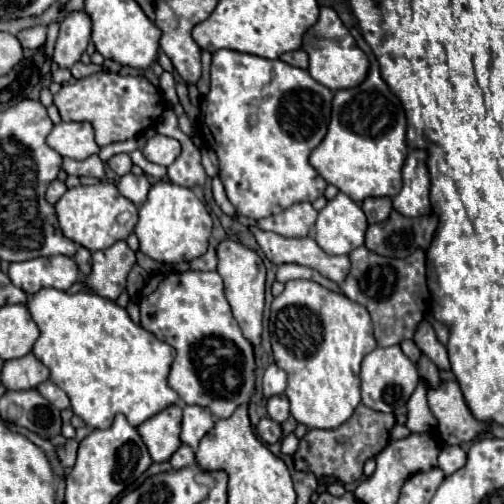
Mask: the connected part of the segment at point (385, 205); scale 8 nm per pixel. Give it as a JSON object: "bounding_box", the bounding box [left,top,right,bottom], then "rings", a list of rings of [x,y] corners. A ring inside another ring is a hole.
{"bounding_box":[361,198,393,224],"rings":[[[367,198],[367,200],[361,204],[361,208],[363,208],[369,224],[383,222],[383,220],[389,216],[389,212],[393,210],[391,198]]]}

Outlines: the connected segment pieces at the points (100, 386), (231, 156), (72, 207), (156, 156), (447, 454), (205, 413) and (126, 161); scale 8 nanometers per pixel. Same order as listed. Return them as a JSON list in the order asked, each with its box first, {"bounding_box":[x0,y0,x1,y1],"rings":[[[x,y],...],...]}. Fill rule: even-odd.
[{"bounding_box":[27,288,179,428],"rings":[[[43,288],[29,298],[27,308],[41,330],[33,346],[33,354],[49,368],[49,380],[69,396],[73,414],[83,418],[89,428],[109,428],[115,414],[125,414],[131,426],[139,426],[167,406],[179,404],[179,394],[167,386],[175,350],[161,342],[155,334],[147,332],[141,324],[135,324],[127,310],[117,306],[113,300],[95,296],[91,292],[67,294],[63,290]]]},{"bounding_box":[201,50,333,220],"rings":[[[217,50],[211,62],[211,88],[201,102],[201,120],[207,140],[219,156],[219,178],[229,202],[239,214],[259,220],[283,212],[295,202],[315,202],[323,196],[327,182],[309,164],[311,150],[325,138],[331,118],[333,90],[319,84],[303,68],[289,66],[283,60],[269,60],[235,50]]]},{"bounding_box":[55,182,137,252],"rings":[[[99,182],[95,186],[75,186],[75,188],[69,188],[63,194],[63,198],[55,204],[55,210],[57,210],[61,232],[69,240],[85,246],[91,252],[109,248],[111,244],[119,242],[121,238],[125,240],[133,232],[135,222],[137,222],[137,206],[131,200],[127,200],[125,196],[121,196],[113,182]],[[125,210],[131,214],[131,218],[123,224],[123,234],[121,234],[121,222],[117,218]]]},{"bounding_box":[143,136,181,166],"rings":[[[153,136],[147,140],[145,148],[143,148],[143,154],[149,162],[155,162],[155,164],[161,164],[161,166],[169,166],[181,152],[181,146],[175,138],[169,138],[169,136]]]},{"bounding_box":[439,446,467,476],"rings":[[[445,446],[441,448],[441,454],[439,454],[439,468],[445,472],[445,476],[453,474],[455,470],[463,468],[467,462],[467,454],[461,446]]]},{"bounding_box":[181,406,215,450],"rings":[[[183,406],[183,430],[181,430],[183,444],[187,444],[195,450],[199,446],[201,438],[213,428],[213,424],[215,424],[215,420],[207,408]]]},{"bounding_box":[109,154,131,176],"rings":[[[115,154],[111,160],[109,160],[109,168],[117,174],[117,176],[125,176],[127,172],[131,172],[131,158],[129,154]]]}]

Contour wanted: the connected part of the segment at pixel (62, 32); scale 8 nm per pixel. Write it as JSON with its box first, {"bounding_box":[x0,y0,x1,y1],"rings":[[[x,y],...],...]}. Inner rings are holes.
{"bounding_box":[53,10,91,68],"rings":[[[85,10],[69,12],[61,22],[53,60],[63,68],[71,68],[85,52],[89,40],[91,40],[89,14]]]}

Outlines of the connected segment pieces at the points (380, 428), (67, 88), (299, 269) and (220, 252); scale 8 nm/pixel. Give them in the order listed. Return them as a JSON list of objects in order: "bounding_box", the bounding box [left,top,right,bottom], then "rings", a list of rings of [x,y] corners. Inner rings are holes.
[{"bounding_box":[293,404,395,484],"rings":[[[359,404],[353,412],[353,416],[341,424],[335,430],[307,430],[307,434],[301,438],[299,448],[293,454],[293,466],[301,472],[313,472],[317,478],[321,476],[333,476],[343,484],[357,482],[363,476],[363,464],[365,460],[377,456],[389,442],[389,432],[395,426],[393,414],[383,414],[369,410],[367,406]]]},{"bounding_box":[53,70,165,146],"rings":[[[105,70],[75,80],[73,84],[63,84],[63,88],[53,96],[53,104],[59,108],[63,120],[91,122],[99,146],[135,138],[151,128],[165,110],[159,88],[153,86],[145,76],[119,76]]]},{"bounding_box":[277,264,339,292],"rings":[[[281,264],[281,266],[279,266],[279,270],[277,270],[277,280],[279,280],[279,282],[285,284],[285,282],[297,280],[297,278],[315,280],[315,282],[319,282],[319,284],[323,284],[323,286],[327,286],[327,288],[339,292],[339,286],[337,286],[335,282],[331,282],[331,280],[319,276],[319,272],[315,272],[315,270],[307,268],[307,266],[299,266],[299,264]]]},{"bounding_box":[217,238,265,344],"rings":[[[225,238],[217,244],[217,272],[225,282],[225,296],[233,308],[233,316],[239,322],[243,334],[247,336],[247,340],[251,340],[251,344],[259,344],[261,318],[265,308],[265,264],[261,256],[245,244]]]}]

